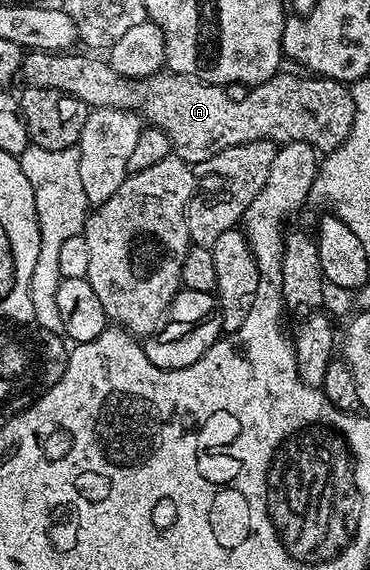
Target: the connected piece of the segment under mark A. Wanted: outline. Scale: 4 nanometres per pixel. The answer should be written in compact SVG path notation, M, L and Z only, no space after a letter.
M27 50L22 56L22 68L20 70L20 79L25 86L35 87L36 89L56 89L57 91L63 91L69 95L75 95L80 101L84 101L87 108L99 108L99 107L115 107L118 110L124 111L136 111L142 116L143 120L149 126L160 129L168 137L170 142L170 149L173 154L177 155L186 164L197 165L208 161L212 157L216 157L216 153L224 153L224 149L232 149L236 145L244 145L245 143L251 143L257 139L270 139L276 145L284 143L307 143L312 145L315 151L319 153L329 153L337 149L340 144L346 140L348 133L352 129L352 121L354 120L354 92L349 86L335 79L323 79L321 77L306 77L310 79L301 79L298 75L285 75L285 73L279 73L274 75L268 81L263 83L255 83L249 88L247 97L244 101L232 101L228 97L221 86L207 85L204 81L199 79L193 79L187 75L176 75L173 73L159 73L157 75L147 75L145 79L128 79L125 75L121 75L120 72L116 72L110 66L109 62L106 62L99 57L93 57L89 59L86 55L72 55L74 53L55 53L53 51L46 50Z

